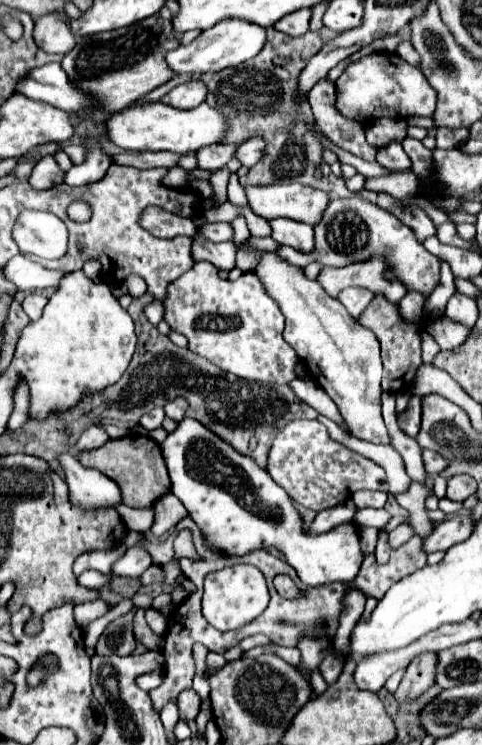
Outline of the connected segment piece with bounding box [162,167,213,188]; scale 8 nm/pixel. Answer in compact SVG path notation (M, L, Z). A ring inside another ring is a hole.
M171 167L167 175L162 179L162 183L168 187L178 188L184 185L184 181L191 181L191 179L209 179L213 175L213 171L187 171L183 167Z

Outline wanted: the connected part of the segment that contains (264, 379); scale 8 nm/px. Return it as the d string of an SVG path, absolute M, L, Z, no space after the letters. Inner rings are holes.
M199 261L185 275L169 283L163 305L165 321L173 331L189 339L189 349L223 371L269 385L285 385L297 379L295 365L299 357L283 339L283 313L267 291L263 291L263 283L255 273L243 273L233 283L221 279L217 267L211 267L211 263Z

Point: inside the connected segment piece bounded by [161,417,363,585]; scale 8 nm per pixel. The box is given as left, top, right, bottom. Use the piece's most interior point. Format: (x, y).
(238, 506)

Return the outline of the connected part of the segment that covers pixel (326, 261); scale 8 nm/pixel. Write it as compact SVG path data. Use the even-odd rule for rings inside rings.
M361 197L335 199L329 203L321 223L315 225L315 251L311 255L293 251L287 245L279 245L275 253L283 261L297 267L305 267L313 261L329 267L345 267L351 263L367 261L371 257L383 257L387 267L407 287L407 291L417 291L423 297L429 297L433 289L439 285L439 259L431 255L415 239L415 233L395 215L383 211L379 205Z

